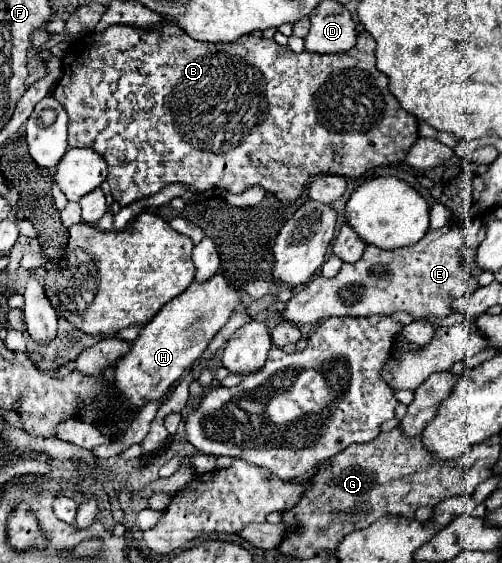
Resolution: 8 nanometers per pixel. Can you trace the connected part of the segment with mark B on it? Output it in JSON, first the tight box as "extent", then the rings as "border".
{"extent":[52,19,418,207],"border":[[[162,19],[158,27],[140,29],[132,25],[114,25],[102,31],[100,35],[88,35],[70,43],[64,55],[64,75],[58,81],[52,93],[62,107],[66,109],[70,123],[68,123],[68,141],[70,147],[90,145],[94,147],[108,163],[108,183],[112,189],[114,199],[126,207],[128,203],[150,197],[158,193],[168,183],[188,183],[198,191],[206,191],[212,187],[226,187],[232,193],[240,193],[250,185],[262,185],[264,189],[272,191],[280,201],[292,203],[296,201],[308,183],[310,175],[330,173],[330,175],[344,175],[344,177],[358,177],[364,175],[368,169],[388,163],[400,163],[406,159],[410,147],[418,139],[418,117],[404,111],[398,99],[388,89],[388,77],[376,69],[374,63],[374,39],[362,31],[358,33],[356,45],[350,51],[334,53],[334,55],[320,55],[320,53],[294,53],[290,49],[280,47],[274,39],[244,35],[242,41],[236,43],[200,43],[194,41],[178,23]]]}

